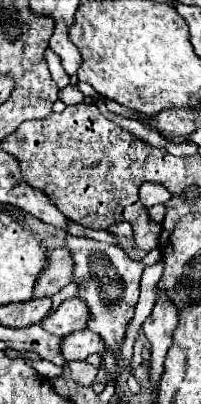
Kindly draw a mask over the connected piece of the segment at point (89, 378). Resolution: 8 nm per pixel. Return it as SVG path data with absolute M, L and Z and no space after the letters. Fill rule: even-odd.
M70 361L68 363L70 371L72 371L72 379L78 383L78 385L92 385L96 373L98 373L98 367L86 363L86 361Z

